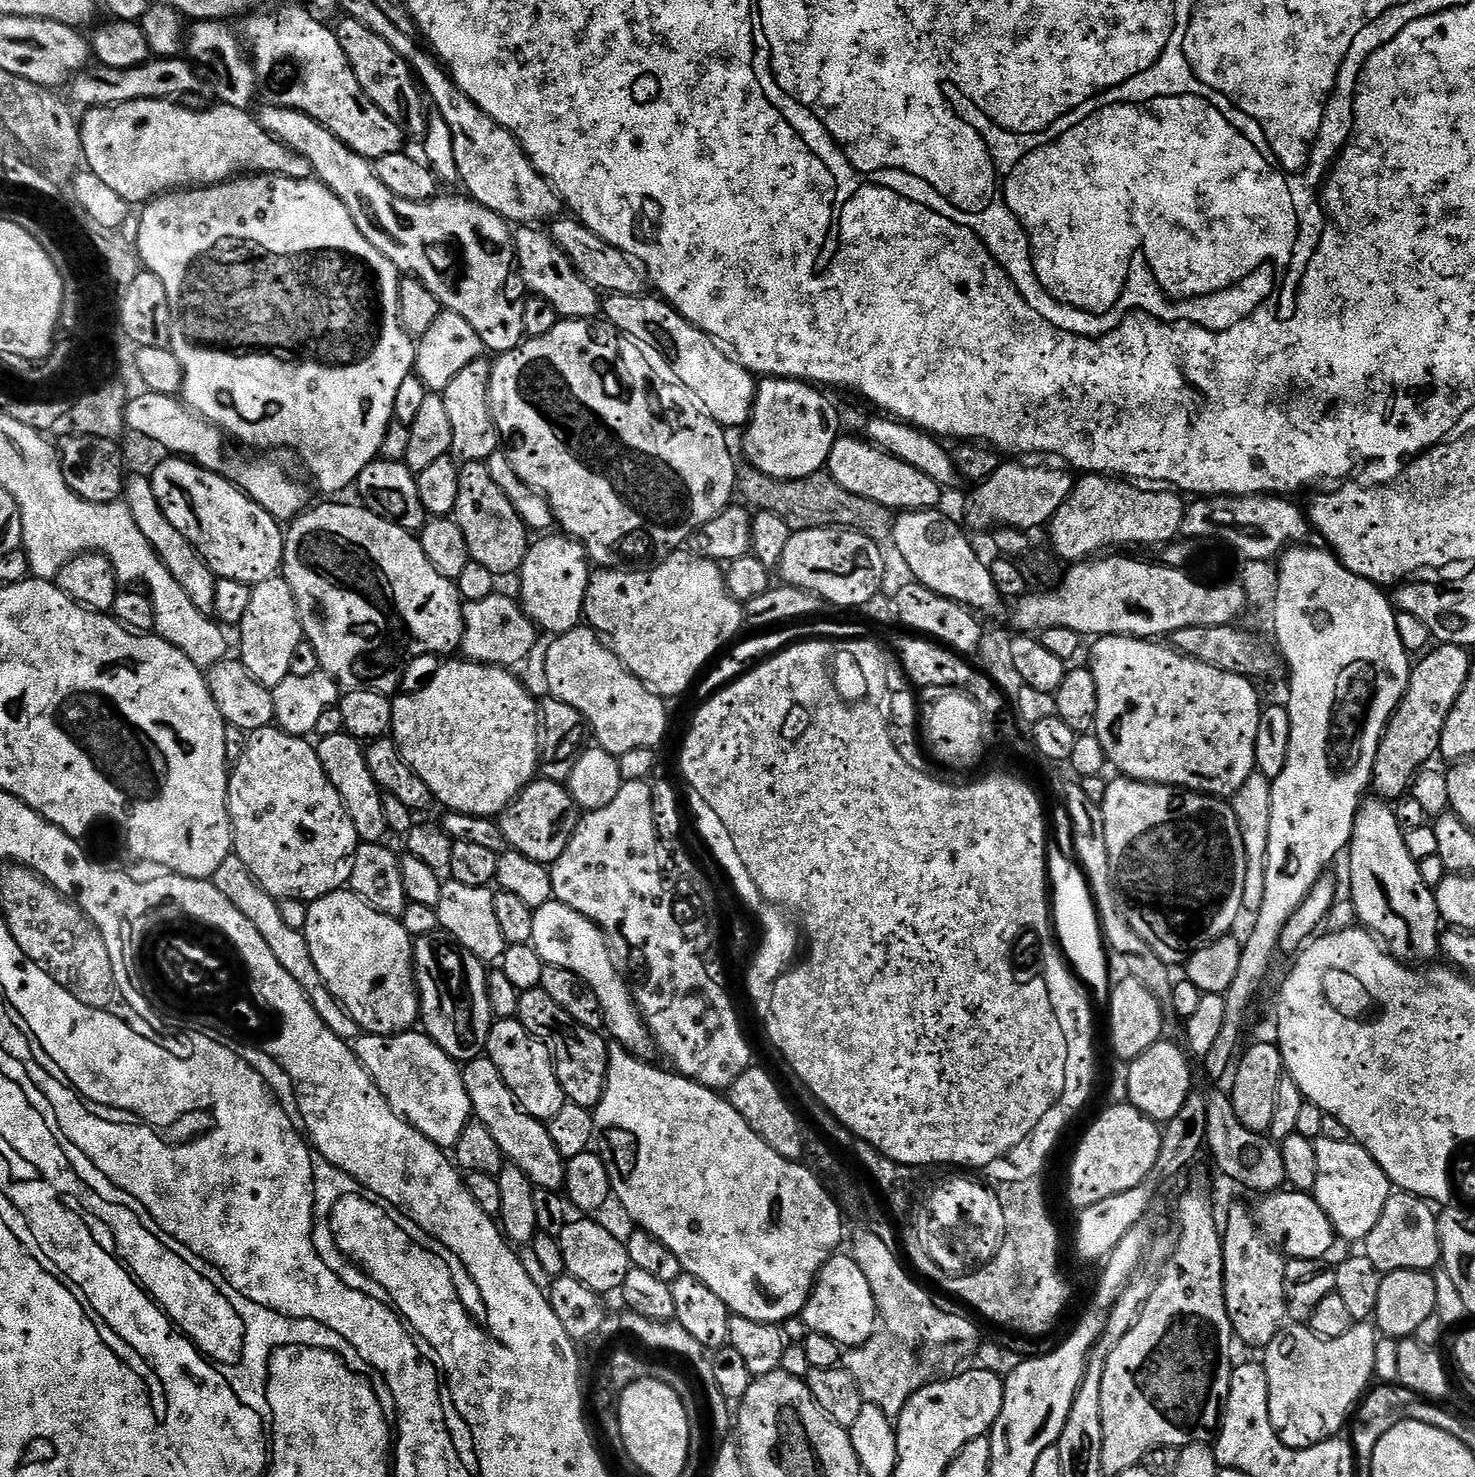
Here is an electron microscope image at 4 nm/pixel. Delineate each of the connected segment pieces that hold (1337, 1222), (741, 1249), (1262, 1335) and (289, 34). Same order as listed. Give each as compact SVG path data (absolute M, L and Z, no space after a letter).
M1321 1136L1316 1141L1316 1153L1318 1182L1314 1195L1318 1206L1326 1210L1326 1218L1330 1218L1341 1241L1362 1242L1370 1234L1370 1230L1378 1226L1378 1218L1382 1218L1382 1206L1386 1206L1389 1196L1394 1191L1392 1183L1368 1151L1351 1139L1334 1142Z
M612 1042L608 1046L608 1077L606 1078L606 1090L602 1094L600 1104L594 1110L596 1118L596 1131L608 1143L606 1151L606 1163L608 1173L612 1179L612 1196L614 1200L624 1207L624 1212L633 1220L637 1229L650 1233L658 1242L662 1242L678 1258L681 1269L687 1275L698 1278L722 1302L726 1302L729 1312L733 1316L750 1318L754 1322L766 1322L767 1324L783 1325L784 1320L791 1316L799 1317L803 1313L808 1295L816 1284L822 1266L827 1260L831 1260L840 1239L844 1236L845 1217L840 1211L840 1205L832 1199L828 1189L824 1187L821 1177L816 1176L808 1168L803 1168L803 1163L788 1160L773 1150L759 1134L734 1110L734 1106L719 1091L707 1088L690 1080L686 1076L675 1071L663 1072L660 1068L648 1064L647 1059L634 1056L626 1051L621 1044Z
M1236 1204L1228 1212L1228 1221L1222 1224L1224 1242L1224 1297L1226 1310L1230 1314L1235 1339L1252 1348L1263 1350L1277 1336L1286 1320L1284 1303L1284 1266L1285 1257L1268 1243L1256 1225L1255 1215L1244 1204Z
M303 6L276 8L273 12L264 11L257 11L243 21L245 24L242 36L245 41L252 40L250 59L256 69L256 83L271 107L298 110L314 118L314 122L326 126L326 130L330 130L334 138L350 146L350 150L373 162L378 158L386 158L386 154L405 151L404 131L394 122L390 122L390 118L386 118L386 114L382 114L382 110L378 110L378 106L374 106L370 98L366 98L362 86L358 86L358 78L354 78L354 70L346 54L342 54L342 46L338 46L335 31L320 21L323 19L317 18Z

